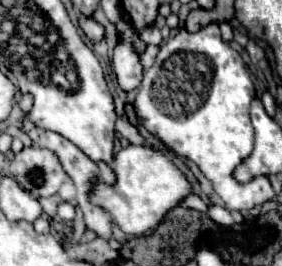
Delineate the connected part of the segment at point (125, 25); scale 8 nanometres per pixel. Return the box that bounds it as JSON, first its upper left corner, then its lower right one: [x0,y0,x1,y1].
[111,18,143,92]

